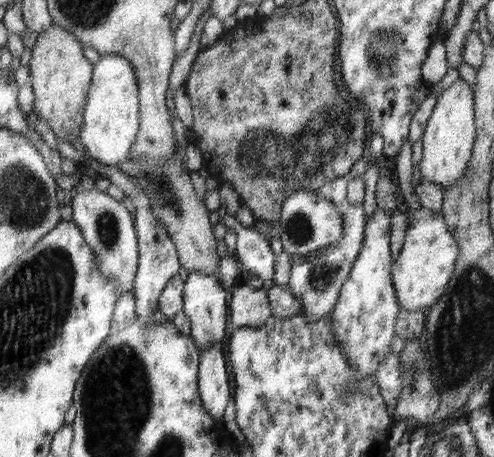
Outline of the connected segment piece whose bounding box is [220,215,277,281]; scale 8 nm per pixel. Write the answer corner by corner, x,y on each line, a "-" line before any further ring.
225,215
222,222
237,236
236,255
243,267
258,278
273,280
277,255
271,250
269,239
253,226
243,226
237,218

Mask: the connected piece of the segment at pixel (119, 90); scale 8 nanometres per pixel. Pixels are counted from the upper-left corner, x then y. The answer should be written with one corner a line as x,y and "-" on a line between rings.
116,54
101,55
94,65
81,142
93,159
118,166
130,160
140,132
140,88
137,73
128,58

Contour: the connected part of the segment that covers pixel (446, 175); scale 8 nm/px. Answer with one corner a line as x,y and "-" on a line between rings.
459,78
438,95
437,103
422,137
422,160
419,163
422,178
434,182
444,191
452,184
460,182
472,161
476,134
475,92

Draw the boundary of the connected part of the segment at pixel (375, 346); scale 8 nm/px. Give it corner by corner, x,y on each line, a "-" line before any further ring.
375,209
364,230
364,246
340,292
340,299
332,312
333,330
336,340
344,348
353,369
363,377
375,378
379,364
389,352
395,338
397,321
402,306
393,284
392,268
392,214

